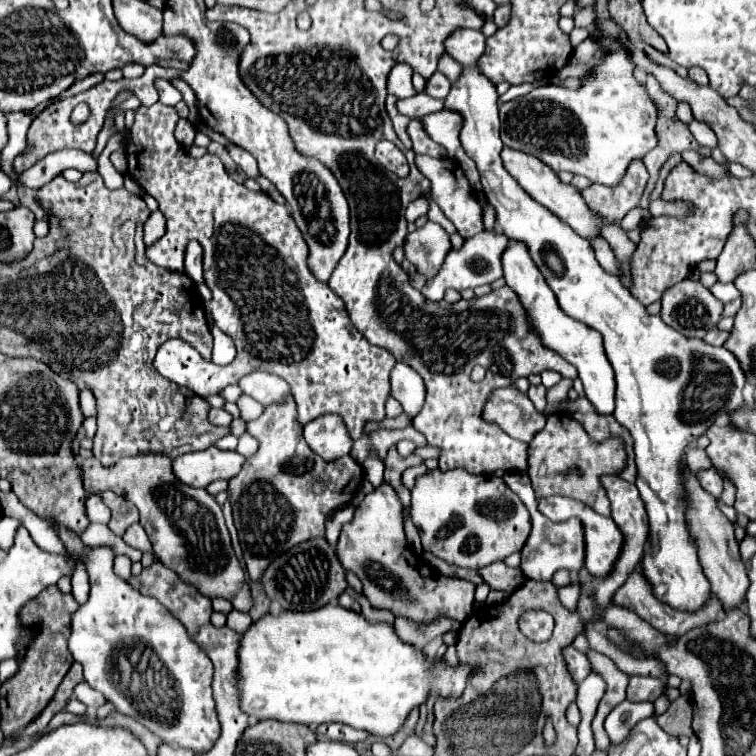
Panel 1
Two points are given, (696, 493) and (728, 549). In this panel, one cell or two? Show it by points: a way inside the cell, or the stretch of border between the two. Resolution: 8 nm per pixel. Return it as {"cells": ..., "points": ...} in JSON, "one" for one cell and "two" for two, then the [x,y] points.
{"cells":"one","points":[[726,549]]}

